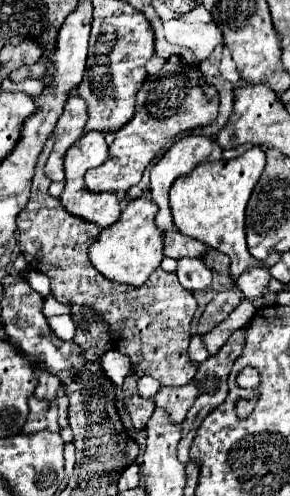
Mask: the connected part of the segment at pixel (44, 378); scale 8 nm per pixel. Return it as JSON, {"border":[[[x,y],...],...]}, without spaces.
{"border":[[[39,368],[35,370],[35,376],[39,380],[39,386],[35,388],[35,396],[37,398],[43,398],[51,406],[53,400],[57,398],[57,390],[61,386],[59,378],[53,376],[53,374],[49,374],[49,372],[45,372],[45,370],[39,370]]]}

